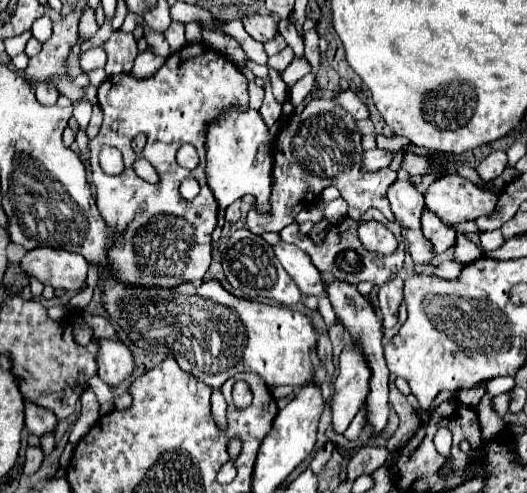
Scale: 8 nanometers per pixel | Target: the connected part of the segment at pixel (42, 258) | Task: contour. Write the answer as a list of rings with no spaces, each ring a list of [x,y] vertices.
[[[38,247],[22,257],[22,267],[28,275],[34,275],[44,285],[52,285],[54,289],[80,291],[86,287],[88,261],[78,253]]]

